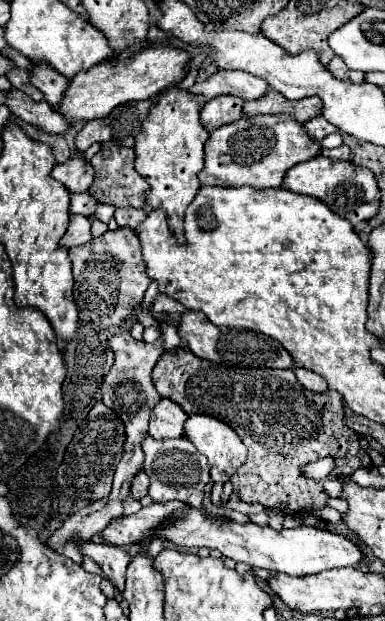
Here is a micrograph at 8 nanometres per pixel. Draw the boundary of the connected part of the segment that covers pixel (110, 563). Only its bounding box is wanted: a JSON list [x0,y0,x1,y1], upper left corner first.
[78,539,132,591]

